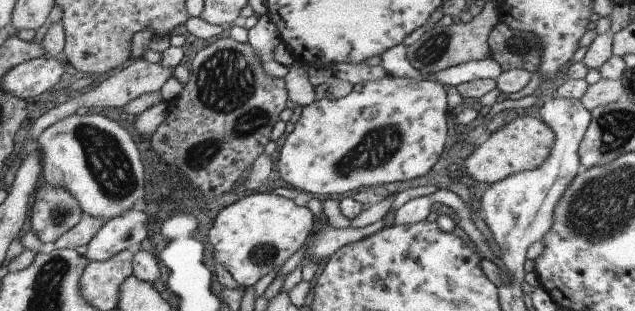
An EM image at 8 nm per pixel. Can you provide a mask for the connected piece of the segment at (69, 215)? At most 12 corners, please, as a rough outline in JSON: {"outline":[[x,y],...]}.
{"outline":[[44,183],[31,230],[55,243],[85,211],[68,188]]}

